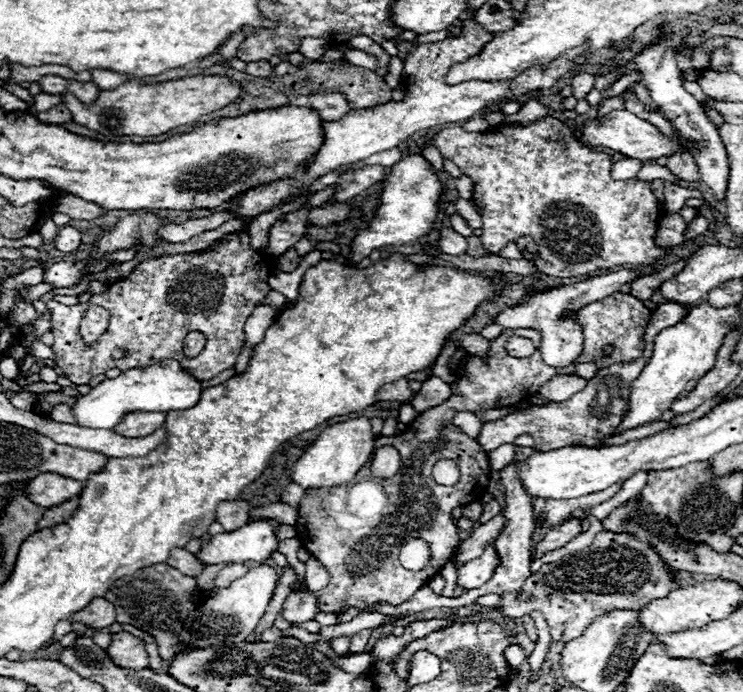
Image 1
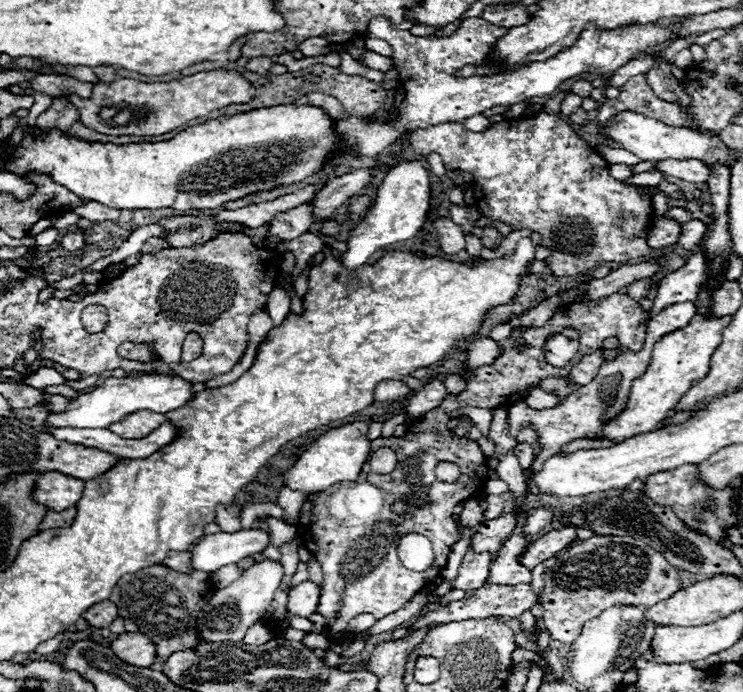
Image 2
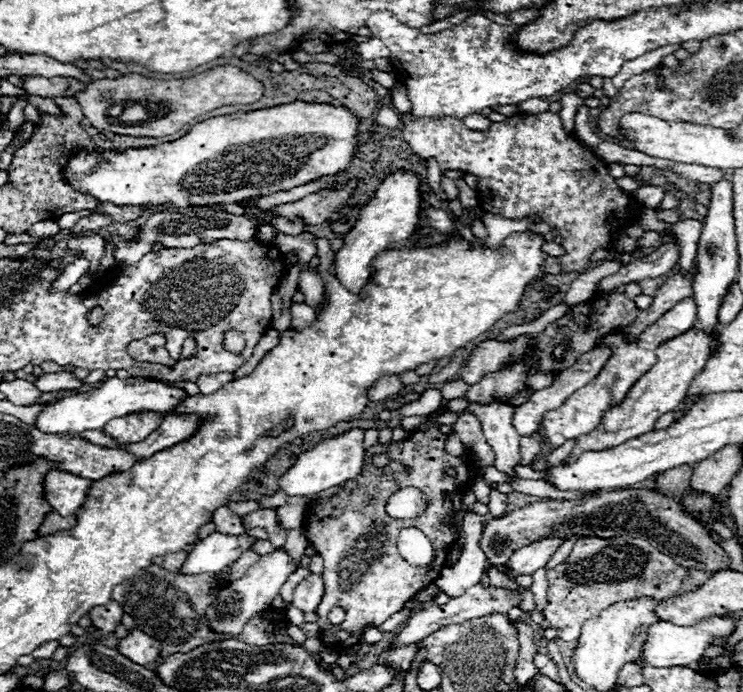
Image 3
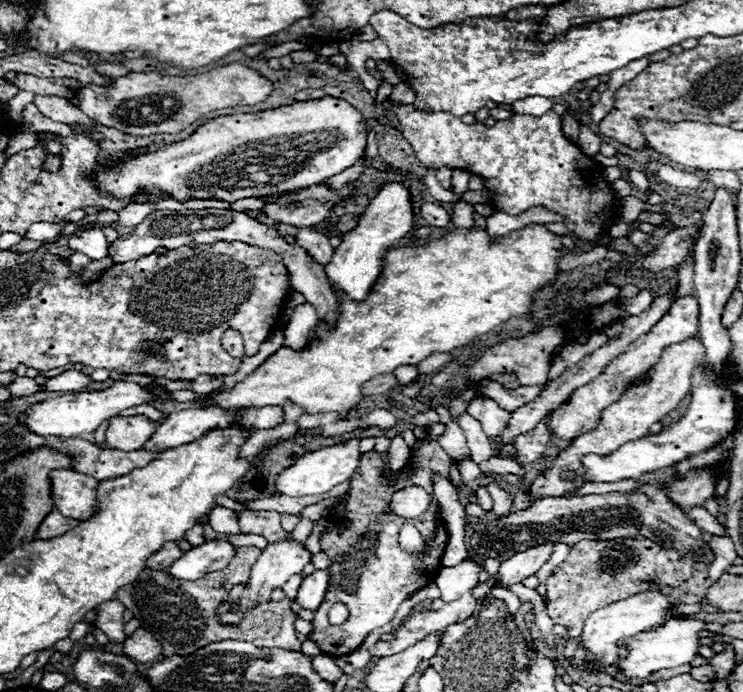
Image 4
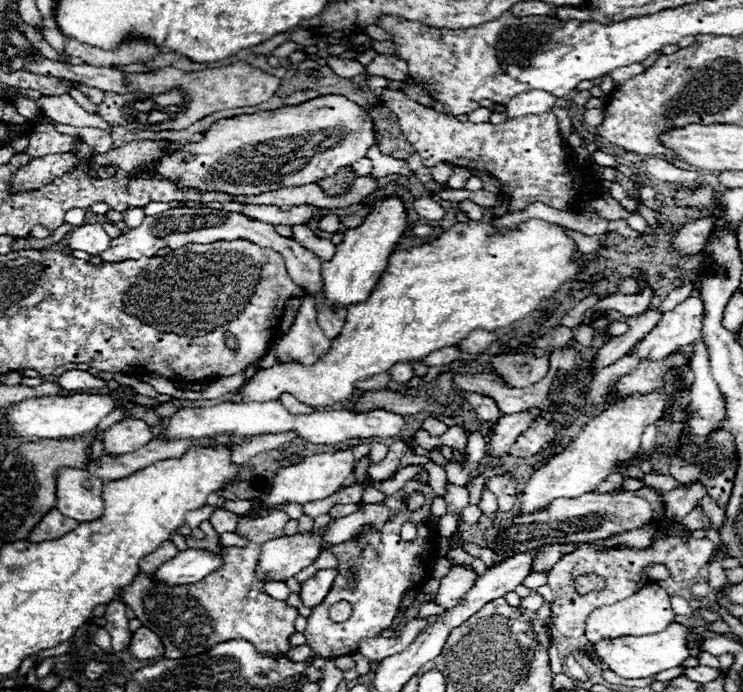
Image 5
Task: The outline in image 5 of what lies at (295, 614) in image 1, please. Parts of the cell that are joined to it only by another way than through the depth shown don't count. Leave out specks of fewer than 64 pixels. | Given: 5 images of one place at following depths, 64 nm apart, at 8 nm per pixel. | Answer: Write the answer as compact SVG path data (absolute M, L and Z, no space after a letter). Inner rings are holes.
M328 570L328 572L316 572L312 578L308 578L300 590L302 604L306 608L318 606L326 598L326 594L330 592L334 576L336 576L336 570Z

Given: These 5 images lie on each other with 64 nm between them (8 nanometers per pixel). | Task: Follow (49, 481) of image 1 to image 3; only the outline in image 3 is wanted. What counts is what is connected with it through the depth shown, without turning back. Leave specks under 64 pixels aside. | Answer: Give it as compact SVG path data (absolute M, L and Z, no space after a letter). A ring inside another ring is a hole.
M50 470L44 476L44 500L60 516L68 516L82 508L90 480L80 480L78 476L68 476L68 472Z

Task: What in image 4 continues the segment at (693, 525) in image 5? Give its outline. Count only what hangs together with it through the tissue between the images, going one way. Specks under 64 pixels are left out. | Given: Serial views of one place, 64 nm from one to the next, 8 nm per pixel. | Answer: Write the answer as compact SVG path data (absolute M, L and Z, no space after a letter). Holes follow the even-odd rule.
M695 506L688 513L687 518L692 520L700 529L716 536L724 536L724 526L716 520L705 508Z

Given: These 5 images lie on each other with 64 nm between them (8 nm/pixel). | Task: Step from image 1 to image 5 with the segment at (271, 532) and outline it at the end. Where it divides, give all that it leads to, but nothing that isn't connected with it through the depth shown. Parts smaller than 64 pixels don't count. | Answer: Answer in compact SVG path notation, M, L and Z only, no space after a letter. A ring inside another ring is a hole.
M184 550L176 558L172 558L168 564L162 564L154 576L162 582L168 582L172 586L180 584L194 584L202 580L206 574L218 570L222 566L222 556L212 554L208 550Z

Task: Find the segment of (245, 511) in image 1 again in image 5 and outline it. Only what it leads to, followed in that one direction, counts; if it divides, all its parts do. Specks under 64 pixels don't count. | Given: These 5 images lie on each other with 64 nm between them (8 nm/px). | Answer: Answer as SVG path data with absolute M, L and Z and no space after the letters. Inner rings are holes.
M216 508L210 516L210 524L214 526L214 530L218 534L224 534L224 532L236 532L238 528L238 518L234 512L230 510L224 510L224 508Z

